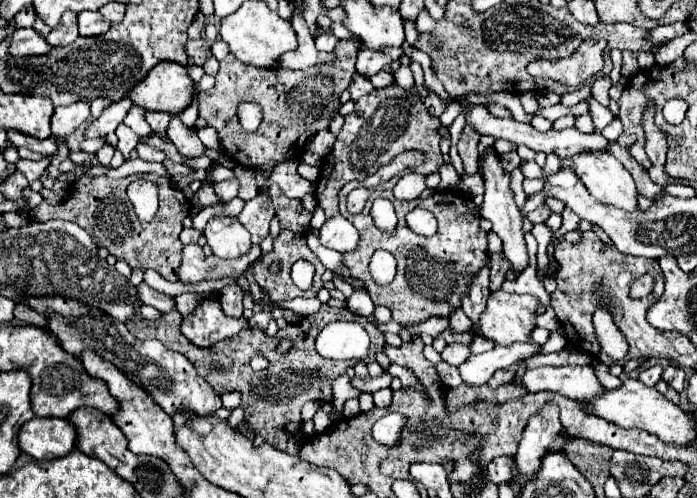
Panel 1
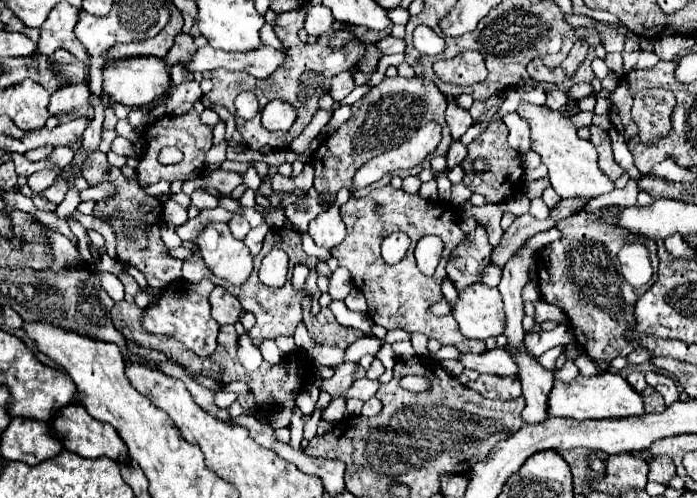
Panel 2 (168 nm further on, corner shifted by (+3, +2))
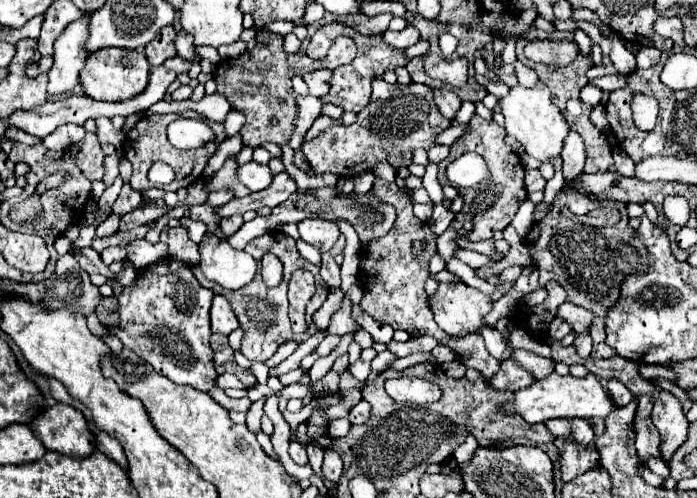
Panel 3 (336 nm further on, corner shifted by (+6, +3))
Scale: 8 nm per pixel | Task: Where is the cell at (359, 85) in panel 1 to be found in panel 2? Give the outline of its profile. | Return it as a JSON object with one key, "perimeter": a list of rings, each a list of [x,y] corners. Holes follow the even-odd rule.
{"perimeter":[[[347,71],[347,73],[339,73],[331,79],[331,97],[335,101],[343,101],[351,91],[355,89],[355,79],[353,75]]]}

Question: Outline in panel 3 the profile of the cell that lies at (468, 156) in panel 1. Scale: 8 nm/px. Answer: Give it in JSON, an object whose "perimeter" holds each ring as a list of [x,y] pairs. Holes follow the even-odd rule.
{"perimeter":[[[434,88],[432,94],[434,94],[434,102],[436,102],[438,110],[442,112],[442,116],[452,120],[456,116],[458,108],[460,108],[460,98],[452,90],[448,90],[448,88],[440,88],[440,90]]]}

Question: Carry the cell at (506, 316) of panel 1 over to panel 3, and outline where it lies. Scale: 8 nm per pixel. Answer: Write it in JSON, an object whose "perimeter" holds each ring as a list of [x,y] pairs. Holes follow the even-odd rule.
{"perimeter":[[[462,282],[438,284],[436,294],[428,296],[428,302],[436,324],[450,336],[460,334],[462,330],[480,332],[484,326],[482,318],[492,310],[488,294]]]}

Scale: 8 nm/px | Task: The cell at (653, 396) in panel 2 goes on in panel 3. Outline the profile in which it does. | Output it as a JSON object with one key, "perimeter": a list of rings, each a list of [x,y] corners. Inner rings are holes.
{"perimeter":[[[648,394],[638,396],[638,410],[636,410],[636,418],[634,418],[634,430],[636,430],[636,450],[638,456],[642,460],[648,460],[650,456],[660,456],[658,454],[658,442],[660,442],[660,434],[656,430],[656,426],[650,420],[650,412],[652,412],[652,398]]]}

